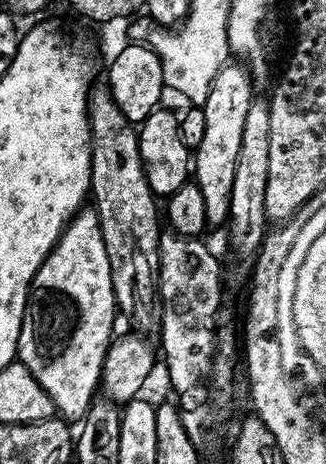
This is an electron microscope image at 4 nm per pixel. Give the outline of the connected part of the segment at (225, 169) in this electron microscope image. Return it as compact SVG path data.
M239 61L228 62L217 73L209 89L209 97L201 105L205 113L205 133L201 145L193 151L193 181L205 197L205 217L212 228L222 228L231 214L233 177L237 174L237 153L241 149L241 136L245 130L245 117L253 98L253 76Z

